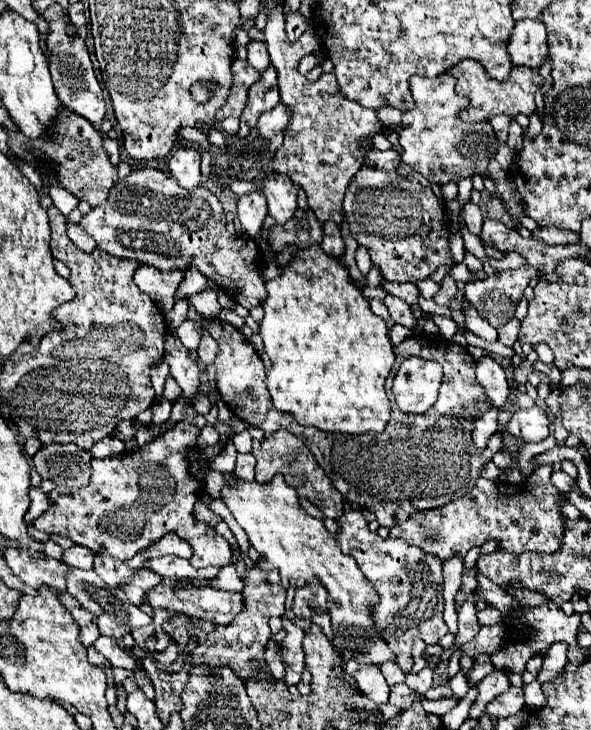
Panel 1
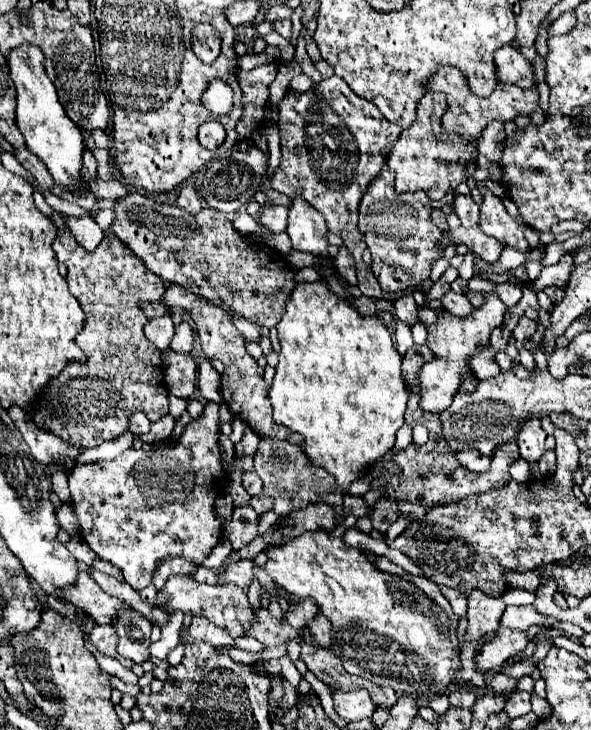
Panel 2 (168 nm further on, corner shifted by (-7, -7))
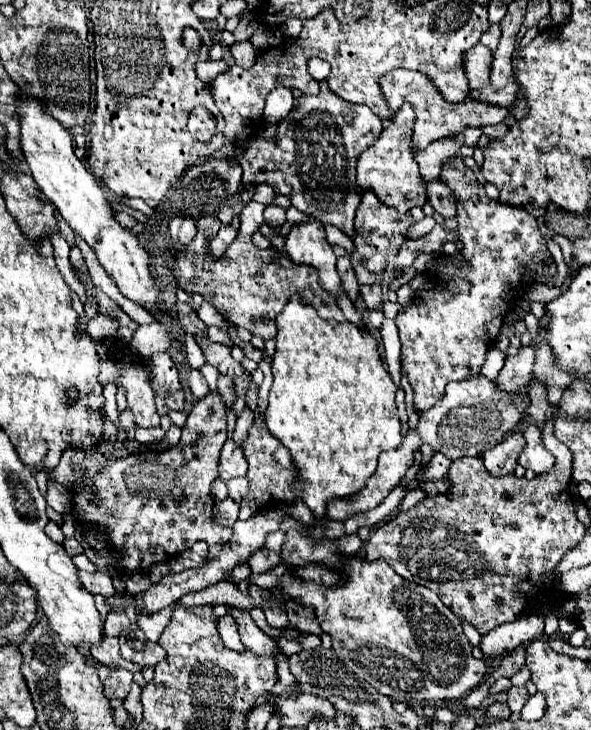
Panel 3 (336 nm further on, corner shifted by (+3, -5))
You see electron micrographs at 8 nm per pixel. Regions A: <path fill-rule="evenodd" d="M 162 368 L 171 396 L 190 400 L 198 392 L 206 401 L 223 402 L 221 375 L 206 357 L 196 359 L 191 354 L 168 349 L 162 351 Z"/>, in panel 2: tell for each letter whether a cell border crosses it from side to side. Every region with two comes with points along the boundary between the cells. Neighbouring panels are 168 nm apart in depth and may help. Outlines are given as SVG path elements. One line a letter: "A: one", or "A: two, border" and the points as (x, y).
A: two, border (196, 359), (196, 388), (198, 391)

